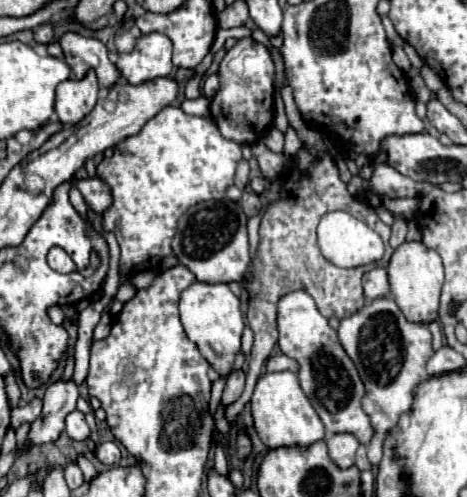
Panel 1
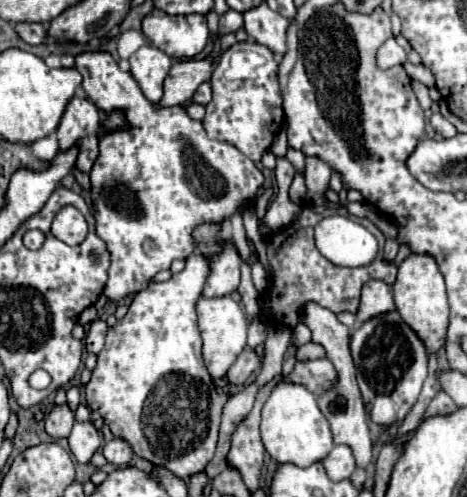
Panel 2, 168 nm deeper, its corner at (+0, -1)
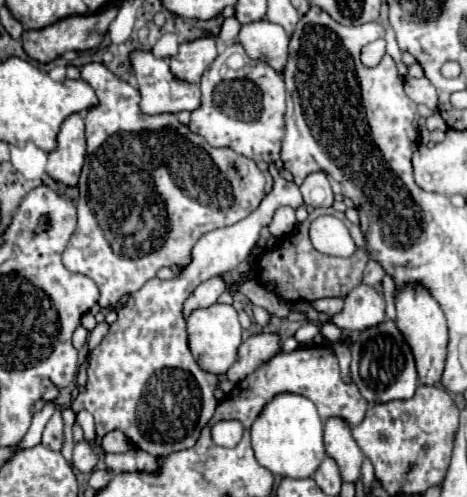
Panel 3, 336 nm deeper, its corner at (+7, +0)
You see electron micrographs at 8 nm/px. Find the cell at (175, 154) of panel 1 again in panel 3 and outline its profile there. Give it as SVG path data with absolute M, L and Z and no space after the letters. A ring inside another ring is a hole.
M88 63L82 67L82 79L86 83L90 83L90 87L94 89L96 97L98 97L98 105L88 109L84 113L84 123L86 123L86 141L88 141L88 153L86 153L86 161L84 161L84 167L82 167L82 175L80 175L80 181L78 181L78 189L80 189L80 197L76 201L76 207L78 207L78 225L76 225L76 231L72 233L64 253L62 253L62 263L66 269L74 271L74 273L80 273L80 275L86 275L90 277L98 289L100 289L100 301L98 305L100 307L112 307L116 305L124 295L130 295L134 291L138 291L146 281L150 281L152 277L156 277L156 273L162 269L162 267L180 267L184 269L188 263L190 263L190 255L192 255L192 247L196 245L196 241L212 231L212 229L218 229L218 227L226 227L226 225L234 225L238 223L240 219L248 217L262 201L262 197L266 195L264 193L264 173L256 167L256 163L244 155L238 155L234 153L232 149L216 149L216 147L210 147L206 143L204 137L192 133L186 125L182 125L176 115L144 115L140 111L140 93L126 81L120 81L112 71L108 71L102 63Z

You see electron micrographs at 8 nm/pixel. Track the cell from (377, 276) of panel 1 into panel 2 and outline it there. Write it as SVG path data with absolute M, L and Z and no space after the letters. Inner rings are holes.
M369 280L361 292L357 318L363 322L369 320L371 316L377 316L379 312L389 312L391 308L395 308L391 286L385 284L383 280Z

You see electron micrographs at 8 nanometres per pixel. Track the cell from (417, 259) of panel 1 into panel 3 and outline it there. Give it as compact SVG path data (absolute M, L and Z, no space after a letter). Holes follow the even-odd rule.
M408 285L406 289L396 295L396 325L402 331L406 343L412 349L414 361L416 361L416 371L418 371L418 383L420 385L436 385L442 377L444 365L446 365L446 347L448 347L448 327L444 313L440 311L440 305L424 291L424 287L412 287Z

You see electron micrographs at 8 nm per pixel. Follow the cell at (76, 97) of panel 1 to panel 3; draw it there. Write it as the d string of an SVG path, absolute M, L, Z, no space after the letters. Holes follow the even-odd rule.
M70 115L58 133L58 147L50 153L46 173L68 187L78 183L82 165L86 155L86 139L84 139L84 121L82 115Z

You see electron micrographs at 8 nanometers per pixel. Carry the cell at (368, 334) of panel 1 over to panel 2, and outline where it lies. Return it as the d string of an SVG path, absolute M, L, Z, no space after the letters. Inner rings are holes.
M397 310L365 320L349 340L351 356L357 368L357 382L363 394L365 410L381 428L397 426L417 402L427 378L427 348L421 338L401 320Z

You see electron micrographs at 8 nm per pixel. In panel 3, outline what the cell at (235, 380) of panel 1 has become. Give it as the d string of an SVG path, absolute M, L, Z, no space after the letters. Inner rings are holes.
M254 333L250 335L238 349L236 363L228 369L226 377L232 383L238 383L252 371L256 371L262 363L274 357L282 349L282 339L278 333Z

